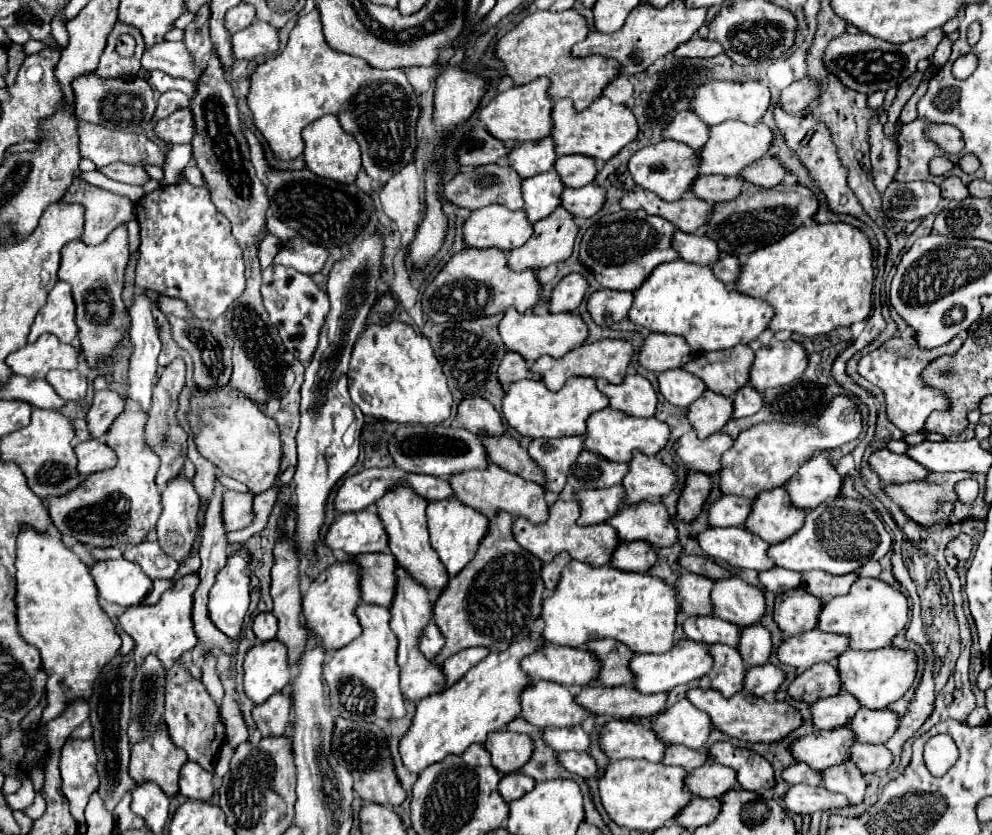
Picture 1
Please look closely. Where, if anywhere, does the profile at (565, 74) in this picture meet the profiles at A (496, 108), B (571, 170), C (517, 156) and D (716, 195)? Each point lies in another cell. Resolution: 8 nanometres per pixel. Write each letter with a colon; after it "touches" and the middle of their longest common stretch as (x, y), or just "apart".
A: touches (535, 79)
B: apart
C: apart
D: apart

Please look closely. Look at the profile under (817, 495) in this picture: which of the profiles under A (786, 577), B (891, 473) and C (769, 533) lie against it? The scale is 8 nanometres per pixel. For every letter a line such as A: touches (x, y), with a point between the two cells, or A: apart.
A: apart
B: apart
C: touches (792, 500)

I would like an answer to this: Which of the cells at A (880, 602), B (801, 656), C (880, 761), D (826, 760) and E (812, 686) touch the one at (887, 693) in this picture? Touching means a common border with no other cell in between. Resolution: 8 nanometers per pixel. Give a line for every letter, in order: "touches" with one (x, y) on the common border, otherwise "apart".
A: touches (870, 649)
B: touches (840, 654)
C: apart
D: apart
E: touches (839, 675)

